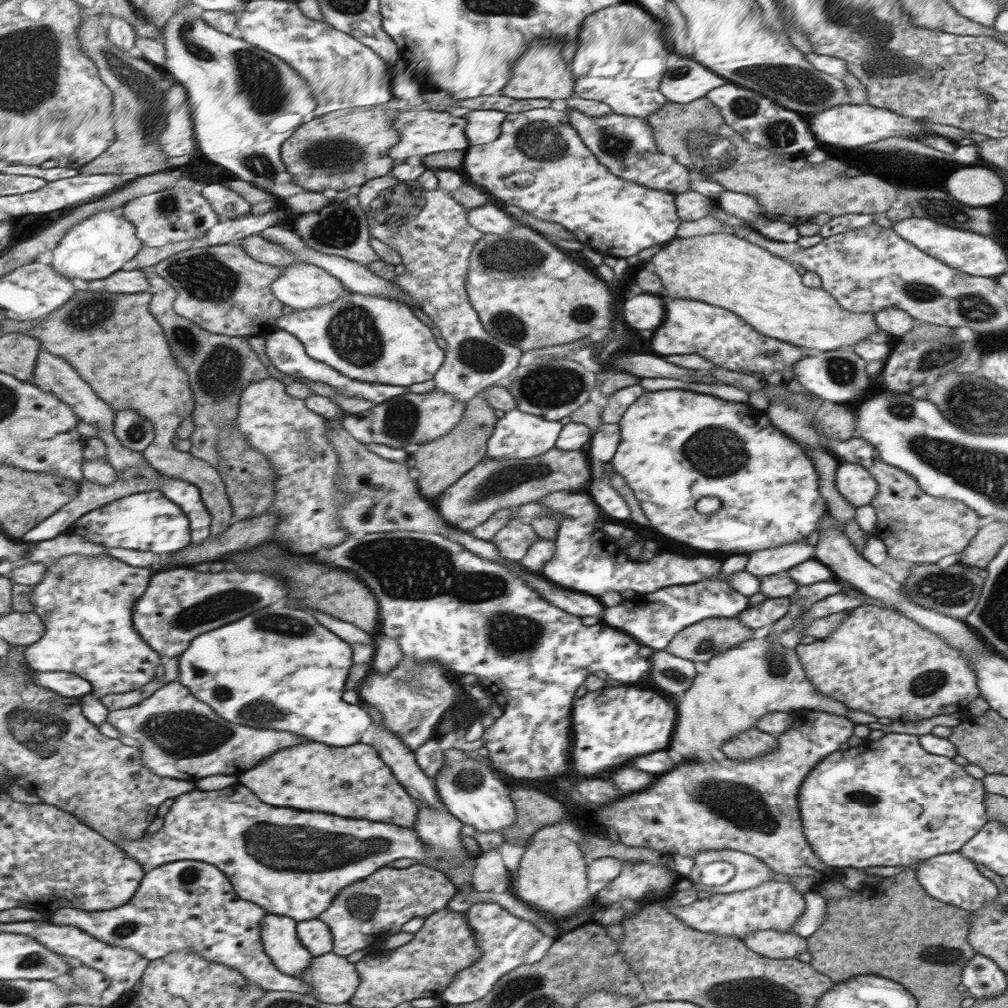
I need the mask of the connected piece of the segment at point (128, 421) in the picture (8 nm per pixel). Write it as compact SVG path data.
M125 410L116 414L115 434L123 446L142 453L157 438L155 424L142 412Z

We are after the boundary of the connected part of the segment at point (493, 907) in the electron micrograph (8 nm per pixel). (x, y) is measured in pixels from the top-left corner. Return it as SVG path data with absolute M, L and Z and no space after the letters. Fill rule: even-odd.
M473 902L464 914L477 936L477 945L482 956L469 968L459 970L453 976L453 980L439 996L440 1003L466 1005L485 997L499 978L521 964L527 950L544 935L535 925L509 914L496 902Z

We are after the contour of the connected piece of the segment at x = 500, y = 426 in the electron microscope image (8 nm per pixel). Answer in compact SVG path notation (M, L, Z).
M516 409L505 411L490 429L491 436L486 442L486 456L495 460L537 457L554 448L561 428L559 421L543 420L540 416Z

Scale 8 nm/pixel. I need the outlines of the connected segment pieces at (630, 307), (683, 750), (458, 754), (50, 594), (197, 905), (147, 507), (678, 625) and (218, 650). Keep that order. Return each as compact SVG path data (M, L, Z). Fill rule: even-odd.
M637 294L631 300L625 300L621 310L623 322L635 330L657 328L663 320L663 304L651 294Z
M754 636L750 641L741 642L725 652L714 655L707 661L706 671L695 675L693 684L677 702L677 706L679 706L679 726L675 726L675 738L671 738L671 750L669 750L673 762L693 760L693 756L699 760L699 754L707 756L709 748L711 750L722 748L737 734L755 727L767 713L793 713L799 709L811 709L847 717L847 707L843 703L839 704L837 700L823 696L821 692L815 690L814 684L806 678L806 672L801 667L795 650L783 646L777 636L771 636L771 640L769 636L761 638Z
M449 749L443 751L444 764L440 772L433 778L434 788L437 792L439 801L446 806L449 812L459 823L473 827L477 832L498 832L504 834L505 828L511 827L516 820L515 810L509 792L510 784L499 781L491 775L489 769L475 762L463 753L463 751Z
M65 556L47 566L47 573L33 589L33 612L45 621L45 636L25 648L25 658L36 672L73 672L93 684L93 696L99 699L105 694L121 694L137 690L159 678L157 666L164 659L143 638L134 622L134 608L139 597L150 585L151 570L135 568L111 556Z
M186 860L170 862L166 865L161 865L157 868L151 869L147 872L144 880L141 882L138 893L125 905L113 910L79 910L77 908L63 908L63 910L57 910L49 913L49 920L53 923L58 923L59 926L79 926L81 930L87 931L89 934L93 934L95 938L99 938L101 942L109 942L111 946L123 946L123 948L129 948L131 950L137 950L139 954L149 958L149 960L155 960L161 957L166 957L168 954L183 949L195 949L197 953L201 953L206 959L210 959L213 962L223 963L235 969L239 969L247 979L257 983L257 985L265 988L266 991L285 991L285 992L297 992L297 994L305 994L313 997L311 993L311 987L307 983L303 983L303 980L299 977L283 974L281 970L272 961L272 958L267 954L266 947L262 941L262 923L265 920L267 914L270 912L263 908L261 905L241 898L237 891L234 890L234 884L231 883L230 877L226 875L218 866L212 865L208 862L201 862L196 860Z
M159 489L143 491L110 502L81 516L71 524L66 534L83 534L93 542L117 548L131 548L157 554L177 553L192 544L190 519L178 503L167 498Z
M717 576L717 578L703 580L689 586L663 588L663 590L657 590L655 596L651 597L635 595L626 598L617 606L605 608L605 622L607 626L617 626L625 634L631 634L631 638L637 640L641 646L663 650L671 638L689 624L715 616L735 617L745 608L747 608L747 598L731 590L729 584L725 584L725 580Z
M271 605L251 614L249 618L227 624L219 630L210 630L193 640L190 648L178 658L178 664L178 680L183 686L190 687L221 717L237 724L289 730L331 747L349 747L359 743L370 723L369 715L361 710L361 706L343 702L345 684L353 668L351 644L325 628L313 614L303 610Z

